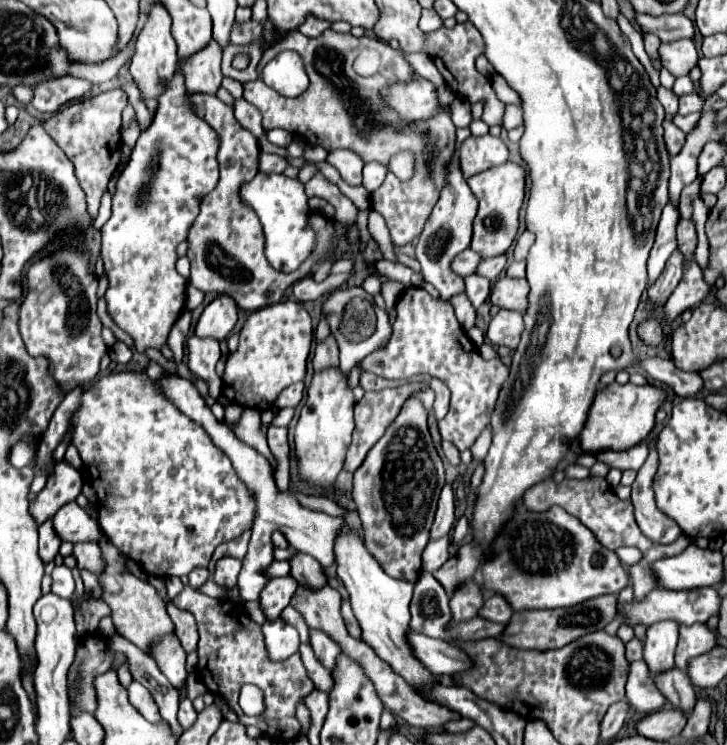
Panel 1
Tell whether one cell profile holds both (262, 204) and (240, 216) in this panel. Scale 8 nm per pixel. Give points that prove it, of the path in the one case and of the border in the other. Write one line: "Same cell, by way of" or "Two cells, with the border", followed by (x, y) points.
Two cells, with the border (258, 172), (255, 177), (252, 177), (250, 181), (246, 181), (240, 187), (239, 194), (242, 203), (255, 211), (263, 225), (266, 236), (265, 248)

